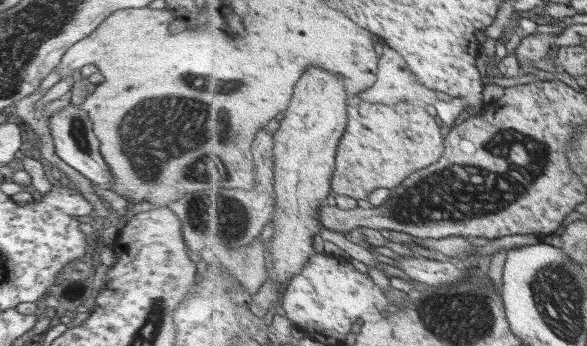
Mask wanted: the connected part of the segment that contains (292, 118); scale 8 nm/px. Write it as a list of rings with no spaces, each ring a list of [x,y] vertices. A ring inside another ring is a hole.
[[[310,66],[305,74],[300,78],[300,81],[296,84],[294,94],[292,95],[292,102],[286,110],[284,118],[279,121],[280,127],[275,132],[275,155],[274,155],[274,176],[275,176],[275,192],[277,193],[276,203],[274,204],[274,213],[276,217],[272,222],[274,232],[271,238],[272,247],[272,257],[270,261],[270,273],[271,277],[276,279],[276,281],[287,284],[292,277],[297,273],[300,273],[311,260],[312,256],[318,253],[318,249],[314,247],[314,235],[320,235],[323,231],[323,225],[321,222],[321,209],[325,203],[326,197],[328,195],[333,195],[330,185],[332,185],[332,175],[334,175],[334,169],[336,169],[336,153],[338,153],[338,143],[342,139],[342,135],[346,134],[348,128],[348,91],[346,91],[346,85],[342,77],[338,77],[336,72],[328,71],[320,66]]]

